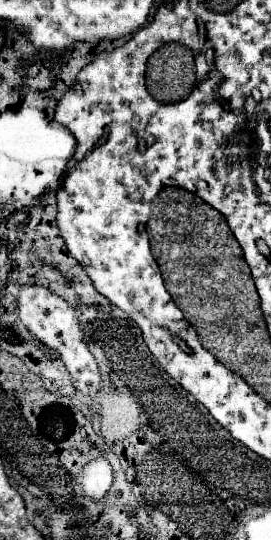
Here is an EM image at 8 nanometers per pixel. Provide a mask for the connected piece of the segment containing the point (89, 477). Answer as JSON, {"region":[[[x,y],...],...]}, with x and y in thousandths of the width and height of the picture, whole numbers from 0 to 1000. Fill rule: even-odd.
{"region":[[[384,844],[317,859],[288,881],[310,915],[339,926],[376,926],[413,900],[413,867]]]}

